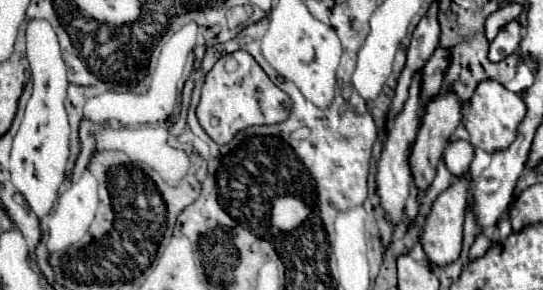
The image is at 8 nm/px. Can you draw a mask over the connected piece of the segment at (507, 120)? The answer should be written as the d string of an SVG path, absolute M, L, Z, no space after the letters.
M485 80L477 86L475 94L471 96L471 108L467 114L467 122L465 128L469 130L469 142L475 148L483 148L487 152L495 152L499 148L507 148L507 144L511 144L511 140L515 140L515 132L519 122L523 120L527 108L521 100L519 94L507 90L503 84L499 84L497 80Z

